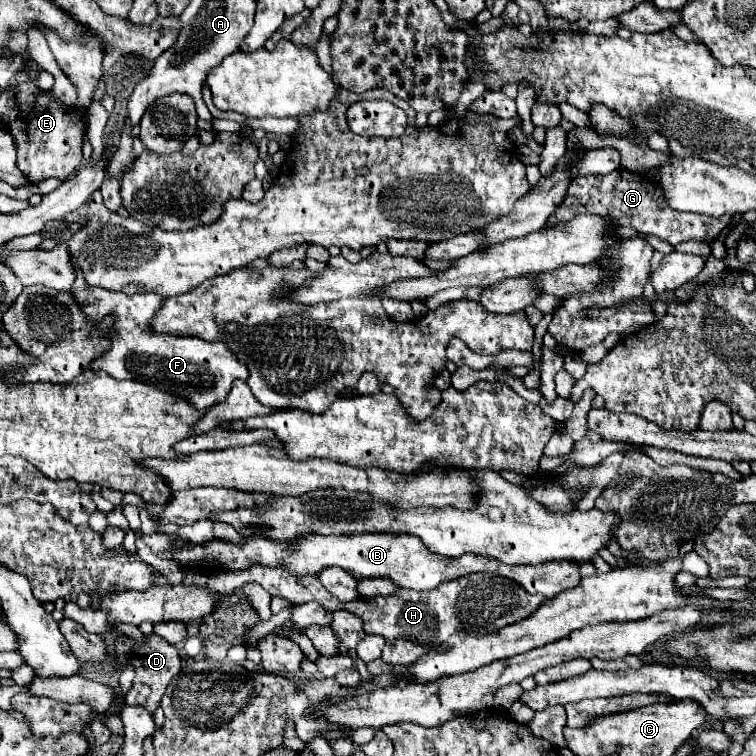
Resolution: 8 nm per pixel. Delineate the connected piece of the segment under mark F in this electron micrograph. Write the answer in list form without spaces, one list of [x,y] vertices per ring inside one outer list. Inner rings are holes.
[[[82,277],[74,283],[72,295],[78,297],[78,305],[92,321],[100,321],[106,315],[116,317],[118,337],[114,337],[114,345],[90,365],[92,369],[102,369],[112,375],[116,381],[142,381],[146,385],[154,385],[162,391],[178,393],[192,401],[198,409],[212,407],[226,399],[232,383],[236,379],[246,381],[246,367],[222,345],[222,341],[202,341],[196,337],[178,337],[156,333],[150,329],[150,323],[156,311],[162,307],[166,297],[156,293],[134,293],[126,295],[122,291],[108,291],[96,285],[88,285]]]

